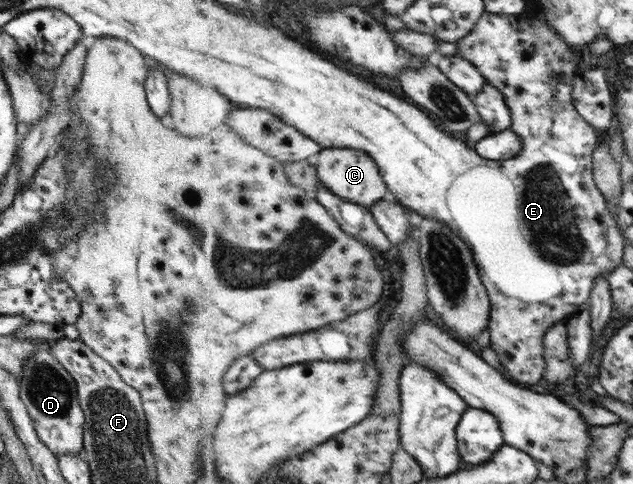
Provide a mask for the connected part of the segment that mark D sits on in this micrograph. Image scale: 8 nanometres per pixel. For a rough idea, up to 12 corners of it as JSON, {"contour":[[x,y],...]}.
{"contour":[[50,352],[24,363],[19,398],[56,456],[83,454],[77,387]]}

